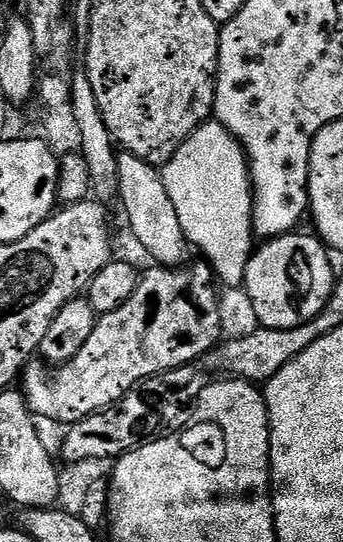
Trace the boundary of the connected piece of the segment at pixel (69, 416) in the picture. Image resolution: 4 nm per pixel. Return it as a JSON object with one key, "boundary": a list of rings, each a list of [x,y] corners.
{"boundary":[[[206,261],[198,262],[182,267],[151,265],[147,272],[142,272],[137,289],[133,289],[133,297],[129,297],[125,305],[98,316],[89,341],[85,341],[83,348],[70,361],[58,365],[48,365],[43,361],[28,363],[21,372],[21,394],[31,414],[40,420],[52,419],[55,423],[70,425],[102,407],[112,407],[135,390],[136,383],[146,383],[164,373],[178,372],[180,367],[194,364],[194,359],[195,362],[202,360],[220,342],[220,292],[216,290],[214,271]]]}

